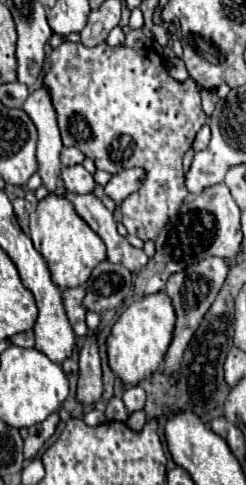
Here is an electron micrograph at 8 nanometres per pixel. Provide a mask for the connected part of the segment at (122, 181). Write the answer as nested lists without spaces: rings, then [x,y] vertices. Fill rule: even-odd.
[[[123,169],[115,175],[111,175],[111,181],[103,187],[105,195],[109,195],[117,205],[129,197],[131,193],[135,193],[141,187],[141,177],[145,177],[143,169]]]

